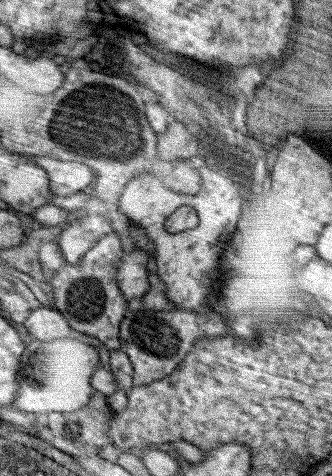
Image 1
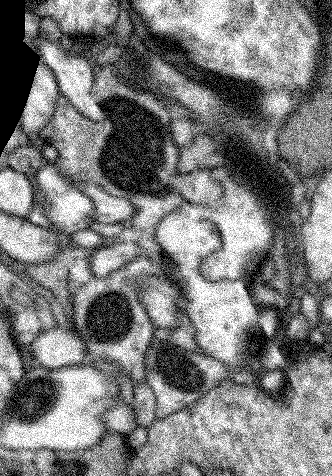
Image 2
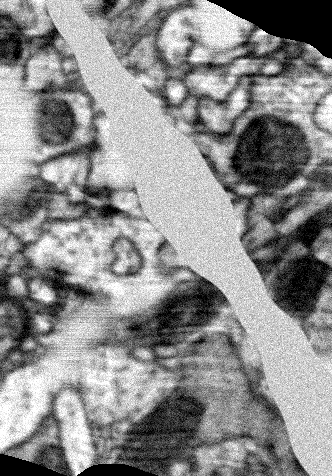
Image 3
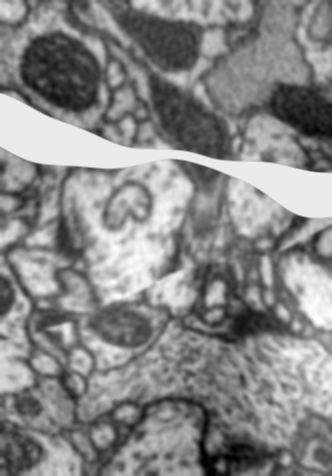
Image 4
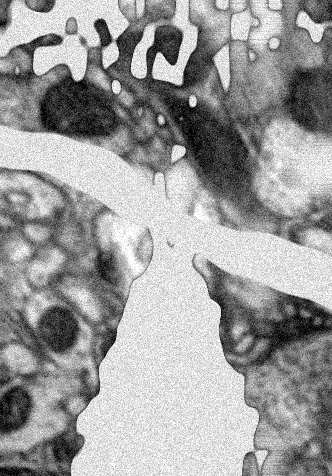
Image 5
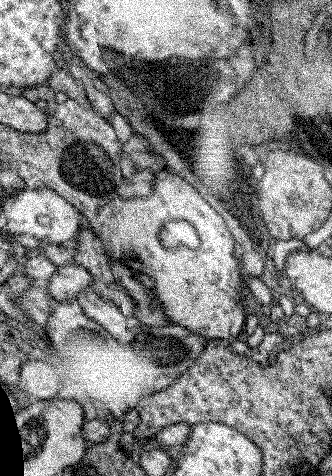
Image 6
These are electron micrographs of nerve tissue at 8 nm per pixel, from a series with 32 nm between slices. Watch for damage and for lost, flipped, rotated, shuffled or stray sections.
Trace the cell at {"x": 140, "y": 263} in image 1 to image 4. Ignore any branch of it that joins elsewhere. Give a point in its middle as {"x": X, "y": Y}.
{"x": 39, "y": 268}

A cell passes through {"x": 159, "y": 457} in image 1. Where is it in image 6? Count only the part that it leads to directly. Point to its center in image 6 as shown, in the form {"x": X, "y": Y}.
{"x": 156, "y": 463}

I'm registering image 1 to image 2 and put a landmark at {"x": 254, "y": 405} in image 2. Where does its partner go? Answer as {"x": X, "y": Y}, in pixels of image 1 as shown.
{"x": 236, "y": 359}

